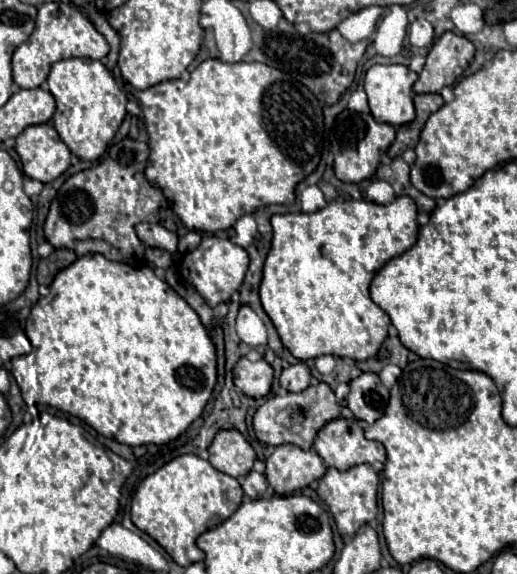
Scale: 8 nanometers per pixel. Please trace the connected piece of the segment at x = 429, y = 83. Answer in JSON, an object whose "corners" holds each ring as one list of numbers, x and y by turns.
{"corners":[[444,32,428,52,424,70,420,72,414,92,440,92,444,86,452,86,458,76,468,68,474,56,474,46,468,38,454,32]]}

